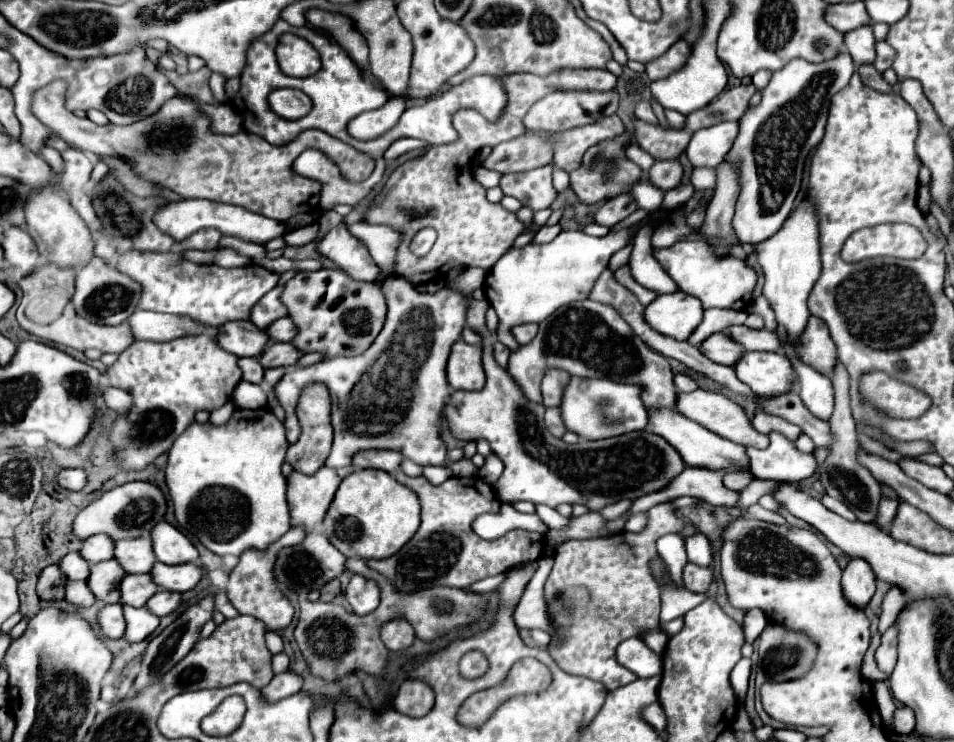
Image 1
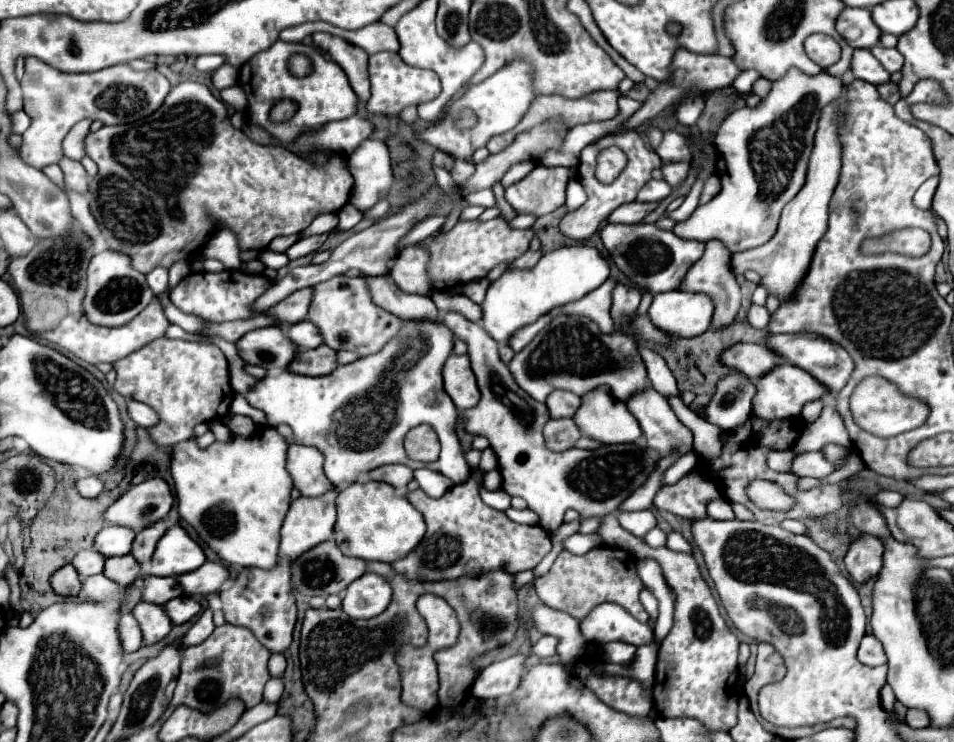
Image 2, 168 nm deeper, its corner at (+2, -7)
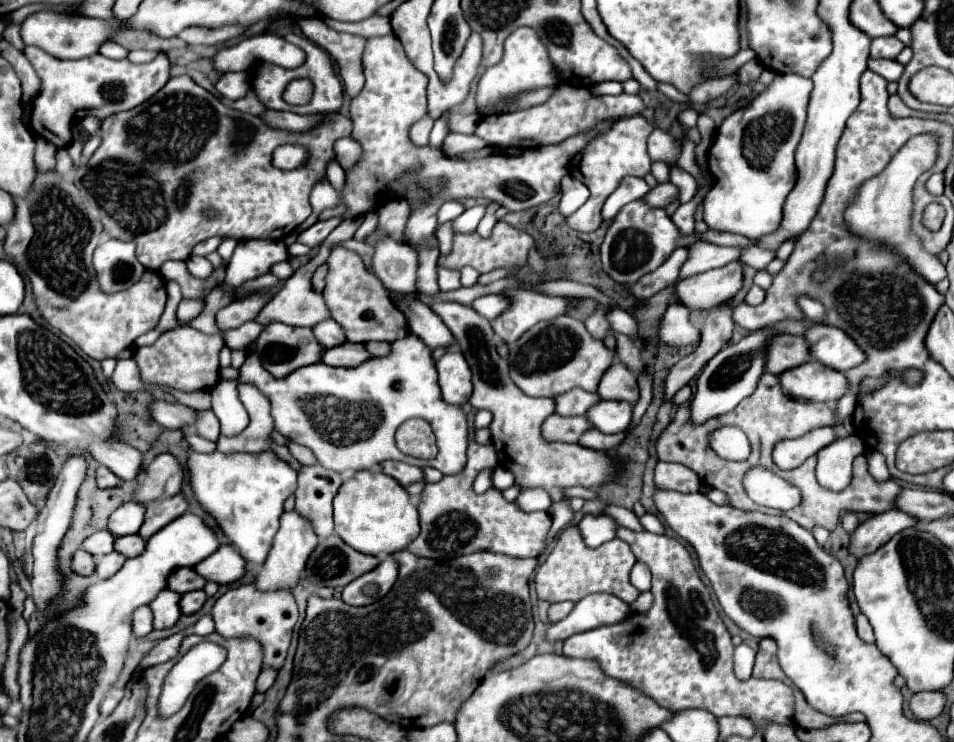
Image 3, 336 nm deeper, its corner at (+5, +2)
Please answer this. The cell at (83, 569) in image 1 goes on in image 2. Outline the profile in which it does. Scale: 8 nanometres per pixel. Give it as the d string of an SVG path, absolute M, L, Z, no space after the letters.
M86 549L86 551L80 551L72 559L72 565L74 565L74 569L78 571L80 577L90 577L90 575L102 573L102 569L104 569L104 557L100 553L96 553L94 549Z

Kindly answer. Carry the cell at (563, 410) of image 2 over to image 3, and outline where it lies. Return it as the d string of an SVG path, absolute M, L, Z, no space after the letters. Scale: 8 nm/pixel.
M577 388L577 390L569 390L561 396L557 396L555 402L557 402L555 412L561 416L585 416L591 406L601 402L601 398L599 398L599 394Z

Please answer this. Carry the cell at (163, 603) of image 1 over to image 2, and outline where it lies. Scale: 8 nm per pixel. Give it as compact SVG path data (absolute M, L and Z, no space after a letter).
M182 595L182 597L170 599L170 601L164 605L164 609L168 611L168 617L172 619L172 623L174 623L174 625L180 625L180 623L190 621L202 607L200 607L200 603L196 603L192 597Z

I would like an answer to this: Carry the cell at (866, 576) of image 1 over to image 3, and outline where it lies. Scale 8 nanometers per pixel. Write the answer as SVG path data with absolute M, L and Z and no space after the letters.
M887 510L881 514L873 514L851 534L849 550L857 558L861 558L861 556L869 554L871 550L881 548L897 532L915 526L915 522L917 522L917 518L913 514L907 514L901 510Z

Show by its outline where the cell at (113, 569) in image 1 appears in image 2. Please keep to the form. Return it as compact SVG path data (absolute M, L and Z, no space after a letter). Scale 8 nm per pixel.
M122 555L122 557L112 557L106 559L104 563L104 575L118 583L120 589L126 589L128 585L132 585L132 581L138 579L140 575L140 563L136 563L136 559L132 559L130 555Z

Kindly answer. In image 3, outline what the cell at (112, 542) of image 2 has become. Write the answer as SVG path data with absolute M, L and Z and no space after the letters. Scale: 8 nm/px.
M125 502L109 516L109 530L117 536L137 534L145 520L145 504L141 502Z

